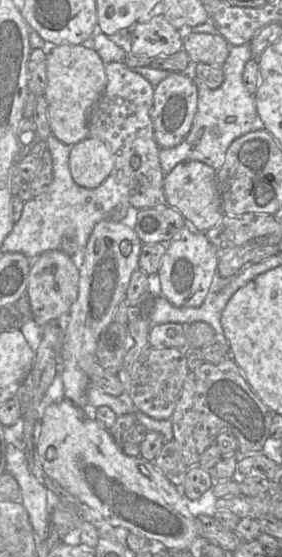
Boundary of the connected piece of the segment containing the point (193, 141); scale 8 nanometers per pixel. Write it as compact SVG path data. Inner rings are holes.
M250 44L231 46L229 55L222 66L224 80L216 89L210 89L205 82L192 76L197 88L197 110L191 129L181 143L170 148L160 148L159 161L164 174L169 173L178 163L197 160L219 170L230 144L238 137L263 128L257 113L254 95L250 94L243 83L245 64L253 58Z

